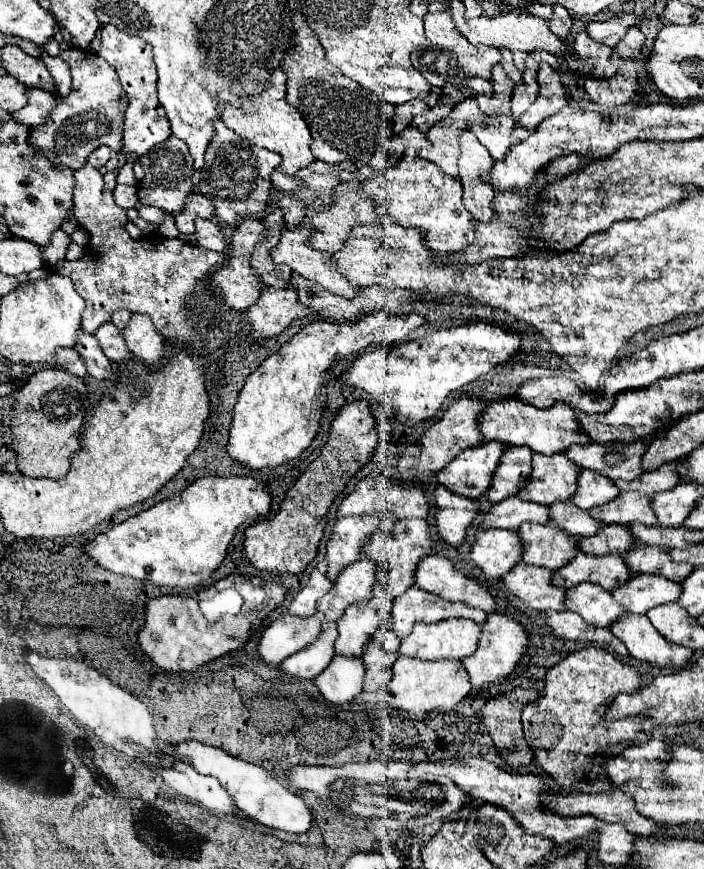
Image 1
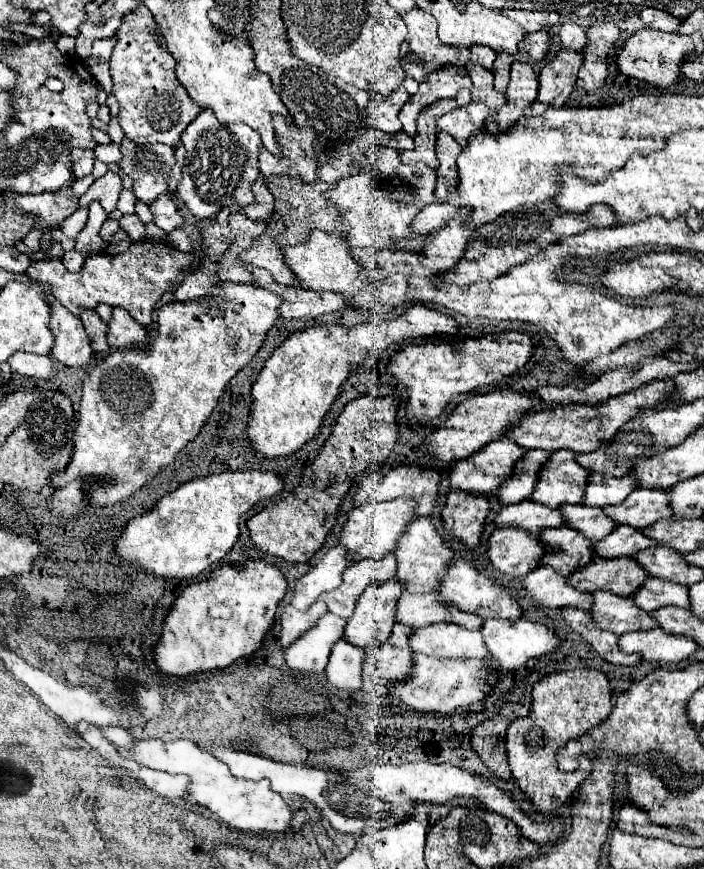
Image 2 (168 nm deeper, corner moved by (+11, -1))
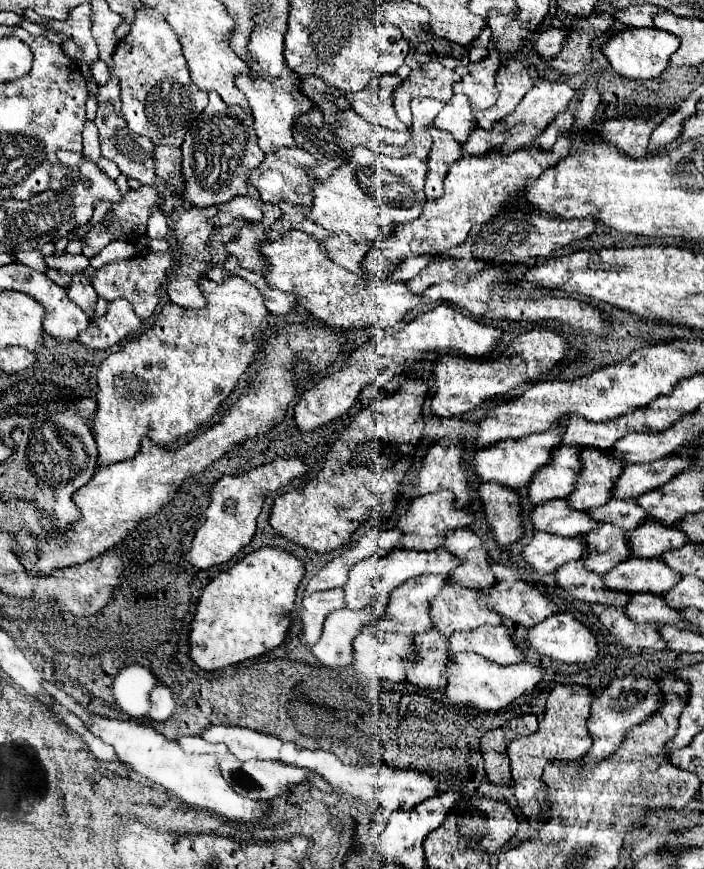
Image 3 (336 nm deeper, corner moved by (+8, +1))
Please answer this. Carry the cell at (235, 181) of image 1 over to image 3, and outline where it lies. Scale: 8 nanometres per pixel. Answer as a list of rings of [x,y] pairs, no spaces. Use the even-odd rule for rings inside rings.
[[[209,92],[209,104],[191,124],[181,150],[183,184],[179,188],[179,196],[185,204],[195,208],[225,204],[235,196],[247,196],[249,172],[257,168],[265,158],[263,150],[257,146],[253,118],[239,106],[225,106],[225,102],[215,92]]]

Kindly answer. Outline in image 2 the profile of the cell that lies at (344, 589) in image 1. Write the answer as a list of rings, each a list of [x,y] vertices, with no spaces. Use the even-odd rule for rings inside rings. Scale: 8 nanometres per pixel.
[[[386,554],[384,558],[364,558],[350,564],[342,574],[342,584],[320,596],[328,604],[328,610],[336,616],[350,618],[358,596],[372,584],[384,584],[396,576],[396,556]]]

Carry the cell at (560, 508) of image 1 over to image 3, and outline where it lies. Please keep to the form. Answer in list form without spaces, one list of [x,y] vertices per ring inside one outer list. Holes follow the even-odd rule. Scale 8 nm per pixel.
[[[611,498],[605,506],[591,508],[591,510],[587,510],[587,514],[591,514],[591,518],[599,524],[609,522],[613,526],[619,526],[619,530],[625,530],[625,532],[635,530],[647,518],[647,514],[637,506],[637,502],[633,498],[631,500]]]

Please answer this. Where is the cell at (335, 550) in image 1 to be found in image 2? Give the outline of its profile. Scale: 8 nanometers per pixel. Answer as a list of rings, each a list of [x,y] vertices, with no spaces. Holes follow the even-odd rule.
[[[396,498],[390,502],[370,502],[362,508],[354,508],[348,514],[348,522],[344,524],[340,546],[344,546],[350,554],[350,558],[364,560],[364,558],[384,558],[388,552],[392,552],[398,546],[398,540],[402,538],[404,530],[410,526],[412,520],[418,518],[416,514],[416,500],[414,498]]]

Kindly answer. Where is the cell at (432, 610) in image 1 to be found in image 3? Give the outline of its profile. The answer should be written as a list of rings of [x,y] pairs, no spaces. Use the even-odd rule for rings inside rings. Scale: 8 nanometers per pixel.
[[[447,584],[443,590],[431,600],[431,620],[433,628],[441,634],[449,636],[455,630],[475,630],[483,624],[501,624],[501,616],[477,600],[477,590],[463,588],[459,584]]]

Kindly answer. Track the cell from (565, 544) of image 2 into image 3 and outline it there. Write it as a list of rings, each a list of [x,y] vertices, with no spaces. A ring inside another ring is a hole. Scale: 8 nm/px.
[[[599,524],[599,528],[581,536],[583,542],[587,542],[587,558],[581,558],[581,564],[595,574],[605,574],[631,556],[627,548],[627,532],[611,524]]]

